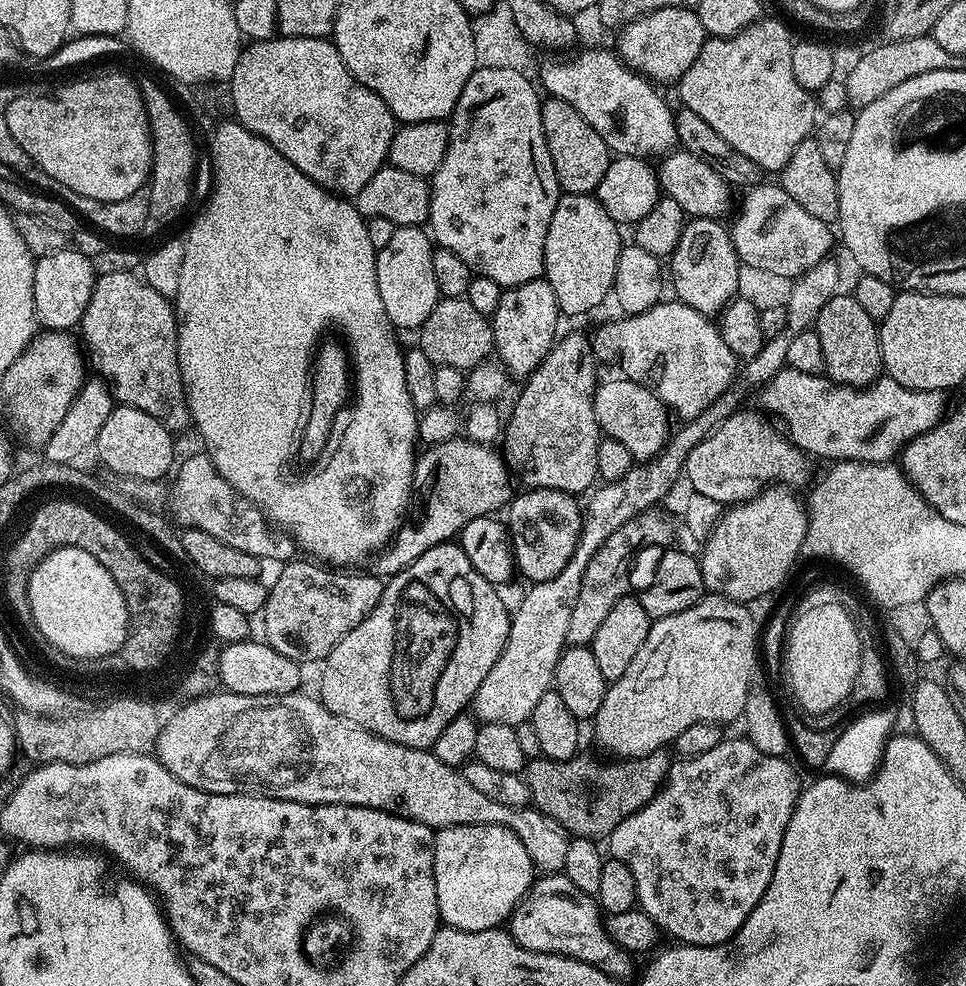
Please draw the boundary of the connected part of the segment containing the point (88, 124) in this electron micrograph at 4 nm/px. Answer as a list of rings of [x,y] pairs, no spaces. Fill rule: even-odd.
[[[92,76],[89,80],[76,80],[73,84],[64,84],[61,88],[46,94],[44,92],[36,96],[14,98],[6,110],[6,123],[15,141],[26,150],[26,154],[39,171],[50,174],[54,182],[62,182],[62,186],[67,186],[86,198],[96,198],[98,202],[122,202],[122,198],[130,198],[130,194],[134,194],[149,183],[152,175],[152,131],[148,129],[148,112],[144,109],[144,98],[135,79],[127,80],[124,76]]]

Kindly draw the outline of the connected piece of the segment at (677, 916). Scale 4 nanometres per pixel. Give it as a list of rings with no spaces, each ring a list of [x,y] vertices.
[[[739,738],[739,740],[721,739],[714,750],[706,750],[706,754],[698,754],[681,759],[673,763],[668,769],[668,778],[646,806],[639,808],[630,818],[618,822],[614,830],[606,838],[606,852],[613,860],[626,862],[630,866],[630,874],[634,874],[634,886],[636,887],[636,902],[641,912],[646,913],[654,923],[657,929],[669,932],[673,941],[681,944],[693,944],[694,946],[714,946],[729,940],[736,931],[750,918],[750,910],[758,906],[762,894],[766,894],[766,886],[774,874],[774,866],[778,862],[778,850],[782,850],[782,838],[786,834],[786,826],[790,822],[790,814],[794,814],[794,806],[798,802],[802,791],[802,783],[796,777],[796,772],[786,762],[783,755],[771,756],[758,750],[748,739]]]

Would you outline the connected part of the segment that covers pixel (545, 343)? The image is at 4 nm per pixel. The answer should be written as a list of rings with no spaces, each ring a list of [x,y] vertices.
[[[541,278],[504,288],[500,293],[498,310],[490,318],[492,322],[492,347],[499,363],[509,373],[519,378],[528,377],[546,358],[552,345],[558,339],[556,323],[562,320],[562,313],[556,304],[554,290],[550,290],[547,280]]]

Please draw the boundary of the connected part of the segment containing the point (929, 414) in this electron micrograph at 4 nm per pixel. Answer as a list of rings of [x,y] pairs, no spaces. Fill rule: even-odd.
[[[787,366],[759,392],[759,407],[779,421],[788,439],[809,457],[821,456],[827,462],[895,461],[910,441],[944,419],[949,407],[944,392],[907,388],[886,374],[867,388],[851,388],[836,384],[827,375],[802,374]]]

